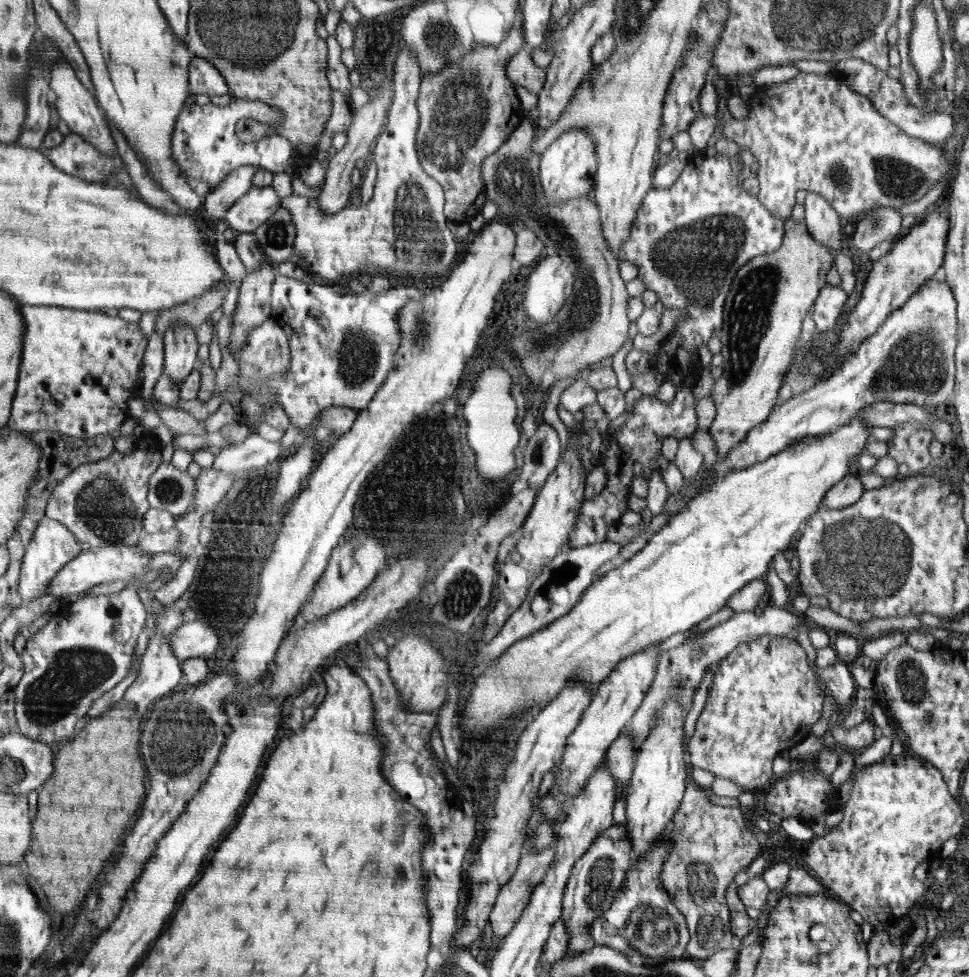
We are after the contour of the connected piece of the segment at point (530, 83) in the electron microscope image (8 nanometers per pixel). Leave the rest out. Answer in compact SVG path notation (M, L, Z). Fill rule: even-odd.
M521 50L507 62L508 79L522 86L531 96L538 96L546 82L545 69L540 68L531 57L531 50Z

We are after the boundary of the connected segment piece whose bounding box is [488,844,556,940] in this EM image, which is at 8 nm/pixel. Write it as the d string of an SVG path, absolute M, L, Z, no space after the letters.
M554 844L554 847L538 851L537 853L532 853L531 855L523 854L520 857L518 868L512 875L511 880L508 881L507 884L504 885L502 889L500 889L499 896L496 897L495 900L495 906L491 910L490 922L488 924L488 927L493 929L495 940L504 939L504 937L510 932L510 930L512 930L512 927L517 923L517 920L523 913L524 907L529 903L529 900L531 899L531 894L533 893L535 886L537 884L540 884L540 881L544 878L544 876L546 876L548 869L550 869L551 866L553 865L553 860L555 859L556 854L555 845L556 844Z

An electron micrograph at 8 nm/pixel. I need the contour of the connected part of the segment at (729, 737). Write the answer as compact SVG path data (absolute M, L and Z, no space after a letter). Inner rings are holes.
M769 635L756 637L756 640L743 643L734 649L725 659L721 659L718 668L714 671L714 678L708 690L708 700L706 700L705 707L697 719L694 734L688 741L693 768L708 770L708 772L712 772L716 777L729 778L740 786L748 788L749 791L751 791L753 787L766 784L766 779L773 775L772 762L774 762L774 758L776 758L780 752L784 752L784 750L791 752L794 747L797 747L801 742L804 742L804 740L811 736L812 724L818 721L820 716L822 716L825 692L818 686L814 671L808 662L806 651L804 651L804 648L795 640Z

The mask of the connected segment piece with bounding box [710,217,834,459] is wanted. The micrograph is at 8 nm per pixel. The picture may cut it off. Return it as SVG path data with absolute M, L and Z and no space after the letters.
M788 217L784 228L786 233L783 244L778 249L760 255L739 268L738 274L732 279L724 305L724 326L718 336L722 343L721 354L724 361L721 364L722 376L717 380L712 378L714 385L711 396L716 406L716 417L710 426L710 434L716 443L720 459L727 457L755 426L763 424L771 416L795 355L802 332L802 320L810 312L810 306L815 303L822 287L827 284L827 272L834 266L831 250L811 235L804 221L794 222Z

